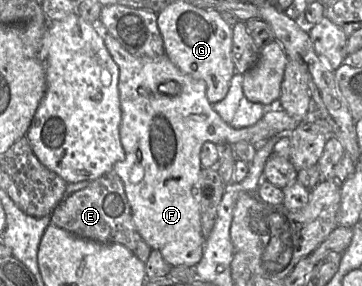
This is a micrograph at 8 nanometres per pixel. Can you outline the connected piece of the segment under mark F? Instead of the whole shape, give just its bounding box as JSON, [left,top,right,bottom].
[93,21,300,268]

